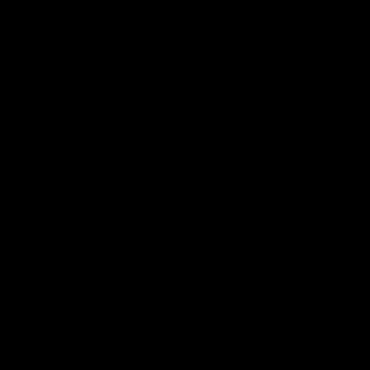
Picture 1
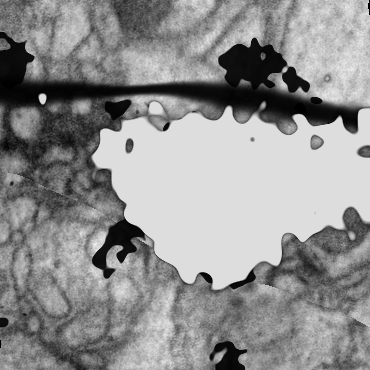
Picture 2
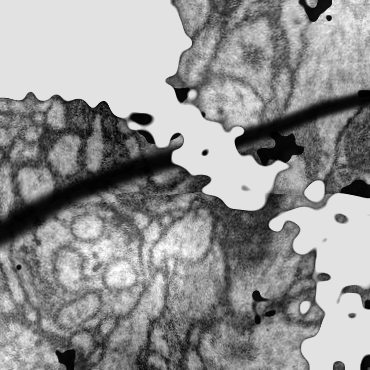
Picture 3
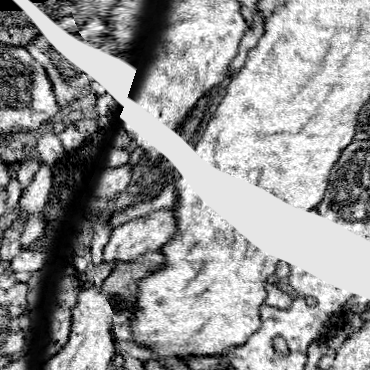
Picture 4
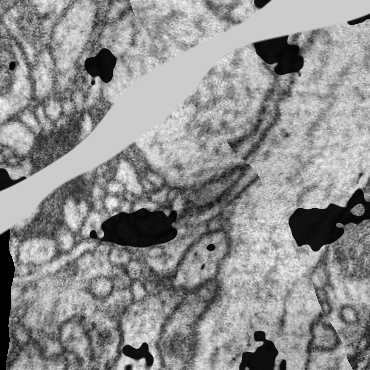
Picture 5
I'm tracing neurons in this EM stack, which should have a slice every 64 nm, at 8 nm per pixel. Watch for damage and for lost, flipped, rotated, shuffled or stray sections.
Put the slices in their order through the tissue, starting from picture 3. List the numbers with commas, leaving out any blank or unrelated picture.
3, 2, 4, 5

